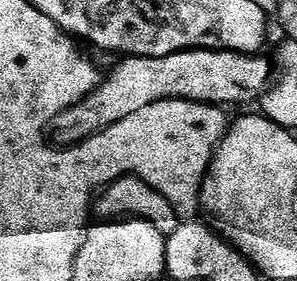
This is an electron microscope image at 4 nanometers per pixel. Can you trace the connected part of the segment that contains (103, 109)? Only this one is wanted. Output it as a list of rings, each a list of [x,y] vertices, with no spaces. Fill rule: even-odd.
[[[182,50],[169,56],[154,58],[124,57],[120,66],[104,77],[92,94],[85,96],[73,108],[59,115],[58,141],[63,144],[85,142],[105,128],[149,108],[149,104],[164,102],[170,98],[183,98],[186,102],[206,102],[220,108],[243,106],[255,102],[267,90],[271,82],[271,62],[264,56],[234,54],[232,50]]]

